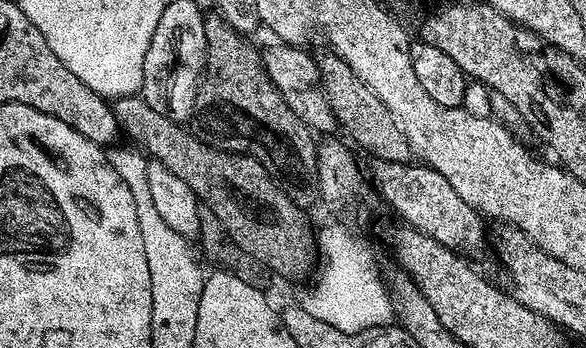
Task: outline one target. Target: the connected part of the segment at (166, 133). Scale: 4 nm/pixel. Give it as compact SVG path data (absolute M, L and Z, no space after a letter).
M141 95L120 96L113 101L114 117L119 129L131 136L133 143L147 157L168 166L172 174L184 178L198 199L205 197L218 212L234 240L260 260L281 269L290 278L302 275L316 260L316 228L310 225L303 205L292 202L276 183L275 177L256 158L240 152L222 152L195 138L189 127L179 121L156 114Z

